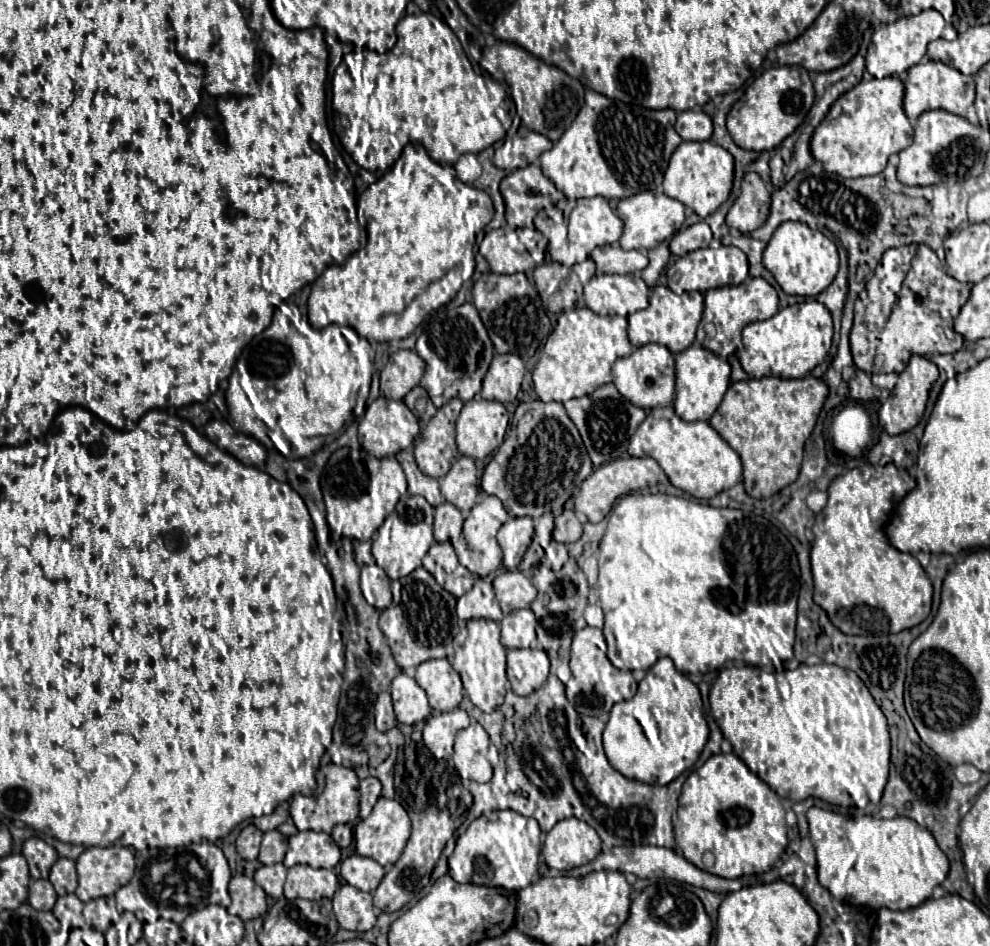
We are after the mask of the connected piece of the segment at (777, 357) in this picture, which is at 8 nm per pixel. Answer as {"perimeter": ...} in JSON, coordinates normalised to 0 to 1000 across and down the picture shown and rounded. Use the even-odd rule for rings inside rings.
{"perimeter":[[[826,317],[808,319],[790,326],[776,338],[760,340],[749,351],[751,368],[744,373],[752,393],[758,400],[812,400],[832,383],[840,364],[840,334]]]}

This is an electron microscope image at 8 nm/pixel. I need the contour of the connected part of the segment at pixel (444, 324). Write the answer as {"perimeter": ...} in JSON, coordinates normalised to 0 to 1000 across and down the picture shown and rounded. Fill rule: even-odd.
{"perimeter":[[[477,321],[436,330],[420,362],[420,372],[430,383],[424,408],[432,414],[440,431],[448,429],[459,419],[469,425],[477,423],[485,414],[487,400],[499,378],[499,366]]]}

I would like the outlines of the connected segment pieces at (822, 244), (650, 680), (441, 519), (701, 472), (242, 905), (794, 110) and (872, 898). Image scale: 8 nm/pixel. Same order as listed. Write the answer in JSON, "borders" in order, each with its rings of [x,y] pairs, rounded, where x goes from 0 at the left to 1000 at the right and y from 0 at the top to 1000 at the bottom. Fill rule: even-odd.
{"borders":[[[[792,235],[780,247],[770,271],[770,279],[780,288],[794,311],[824,313],[840,300],[846,288],[846,266],[844,258],[830,245],[820,243],[808,235]]],[[[667,696],[645,722],[642,736],[618,748],[610,770],[610,795],[614,805],[634,825],[667,831],[676,829],[701,810],[715,782],[709,746],[705,725],[687,712],[677,696]]],[[[448,531],[440,535],[438,541],[438,571],[440,573],[453,573],[464,567],[467,561],[469,547],[463,537]]],[[[679,429],[655,433],[653,444],[636,465],[634,478],[642,484],[661,484],[673,499],[679,514],[699,522],[705,529],[715,529],[749,507],[747,482],[727,463],[727,459],[715,446],[687,444]]],[[[244,924],[232,930],[232,949],[234,956],[230,958],[230,964],[242,968],[246,975],[267,968],[271,962],[267,941],[255,928],[248,928]]],[[[778,72],[756,91],[754,99],[735,118],[735,140],[739,148],[752,159],[782,159],[812,129],[812,123],[820,114],[822,101],[822,91],[814,72]]],[[[822,852],[816,856],[816,871],[818,871],[818,888],[824,899],[826,930],[848,953],[853,953],[857,948],[857,955],[877,958],[883,962],[887,960],[917,962],[937,951],[941,947],[941,941],[947,934],[952,934],[958,924],[958,907],[947,896],[943,884],[935,875],[929,875],[923,867],[917,867],[915,863],[905,863],[901,867],[883,865],[883,863],[859,865]]]]}

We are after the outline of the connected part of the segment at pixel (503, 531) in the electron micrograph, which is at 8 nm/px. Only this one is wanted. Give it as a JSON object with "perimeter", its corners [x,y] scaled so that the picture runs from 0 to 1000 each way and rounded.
{"perimeter":[[[515,548],[513,552],[507,554],[501,569],[503,569],[503,575],[509,584],[509,594],[507,596],[513,603],[523,600],[529,584],[533,581],[535,573],[537,573],[537,564],[539,564],[537,548]]]}

